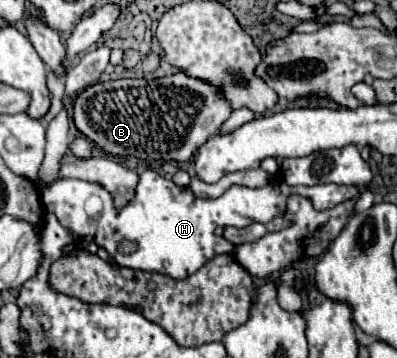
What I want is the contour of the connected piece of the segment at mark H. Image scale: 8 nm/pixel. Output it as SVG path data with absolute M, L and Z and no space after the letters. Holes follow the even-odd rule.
M145 171L139 175L139 185L135 199L123 207L115 209L111 195L95 183L81 179L59 179L51 187L41 189L41 201L49 213L55 213L59 223L67 227L75 237L91 237L91 241L105 249L107 255L121 267L157 271L173 279L185 279L195 273L205 261L217 254L233 254L234 246L217 246L217 227L247 227L251 223L269 223L271 219L285 213L287 197L297 193L307 197L317 211L329 211L343 201L357 199L369 191L369 187L345 187L345 185L315 185L315 187L287 187L281 179L269 181L265 187L229 187L219 199L199 199L189 187L179 187L167 181L157 171ZM101 203L101 207L93 205ZM123 239L137 243L137 251L123 255L119 245ZM205 257L205 259L203 259Z

